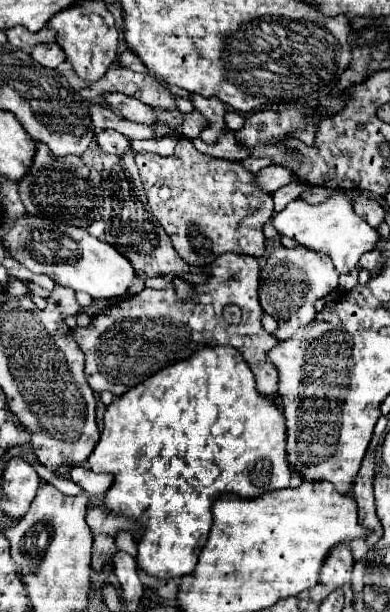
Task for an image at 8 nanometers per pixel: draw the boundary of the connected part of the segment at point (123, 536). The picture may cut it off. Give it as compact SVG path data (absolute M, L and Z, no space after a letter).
M119 532L120 535L116 537L116 546L119 550L125 551L128 554L136 558L137 555L137 545L133 540L133 537L129 535L128 532Z

